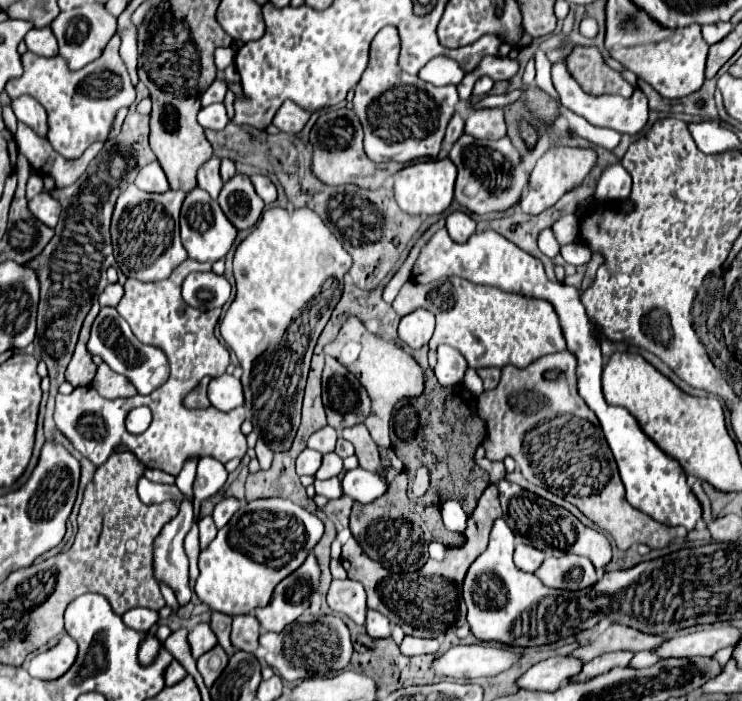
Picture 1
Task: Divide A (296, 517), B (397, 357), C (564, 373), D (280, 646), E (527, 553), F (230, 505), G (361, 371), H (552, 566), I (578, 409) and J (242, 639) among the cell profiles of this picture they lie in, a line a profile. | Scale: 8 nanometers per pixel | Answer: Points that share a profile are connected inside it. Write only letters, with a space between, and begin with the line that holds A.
A
B G
C I
D
E
F
H
J

